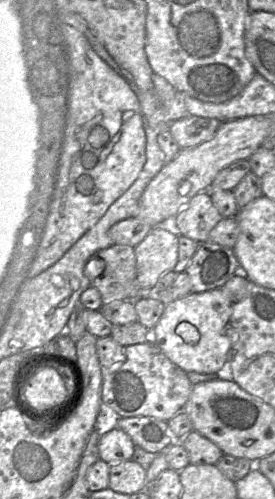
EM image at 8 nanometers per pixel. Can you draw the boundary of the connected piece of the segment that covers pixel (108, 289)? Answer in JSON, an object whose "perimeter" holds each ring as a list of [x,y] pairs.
{"perimeter":[[[114,245],[99,250],[86,263],[84,275],[90,280],[91,287],[99,290],[102,304],[113,301],[136,300],[151,296],[151,291],[143,290],[136,280],[136,257],[134,248],[127,245]]]}

